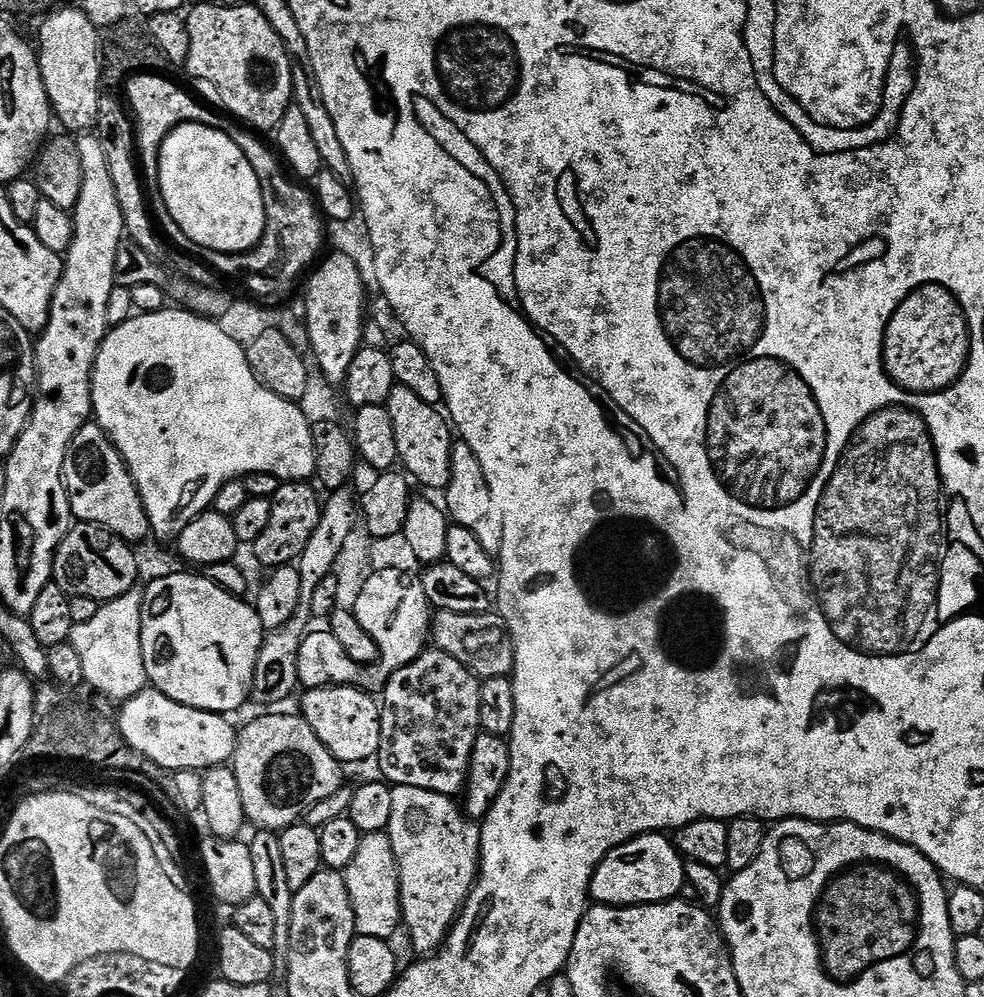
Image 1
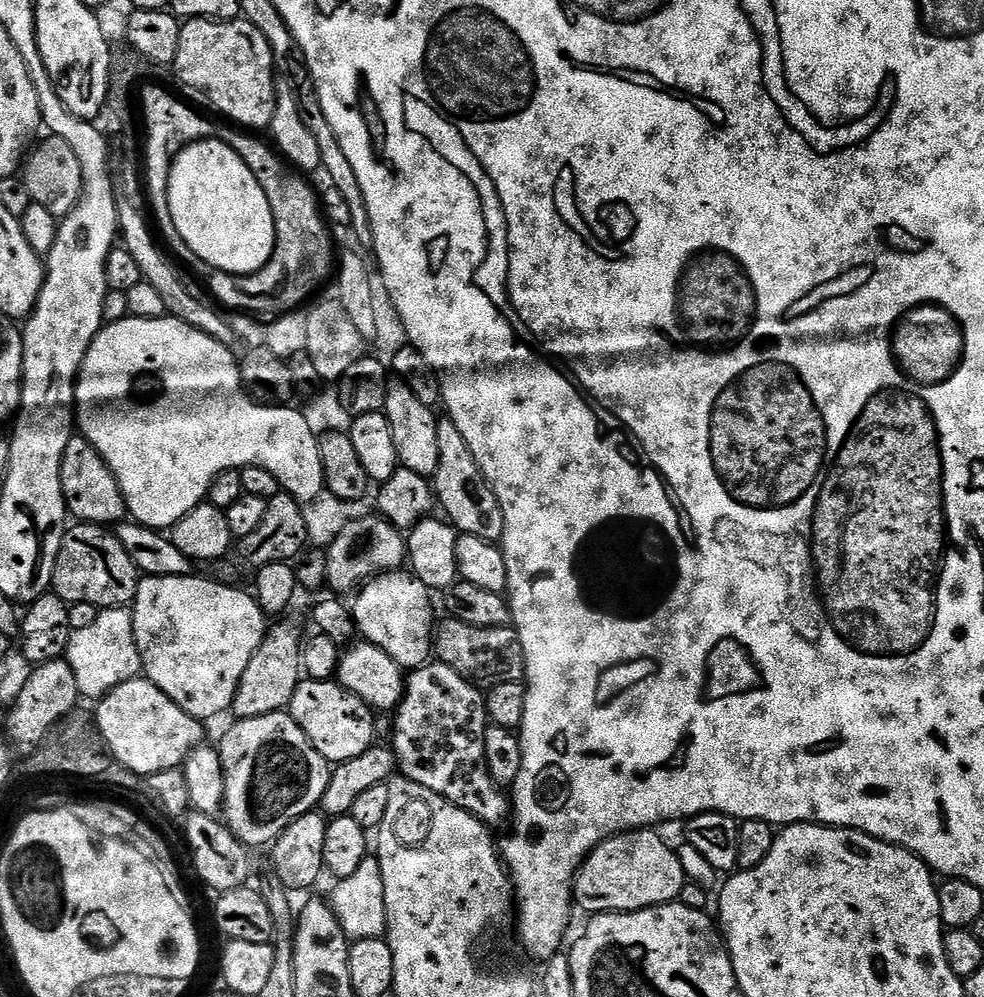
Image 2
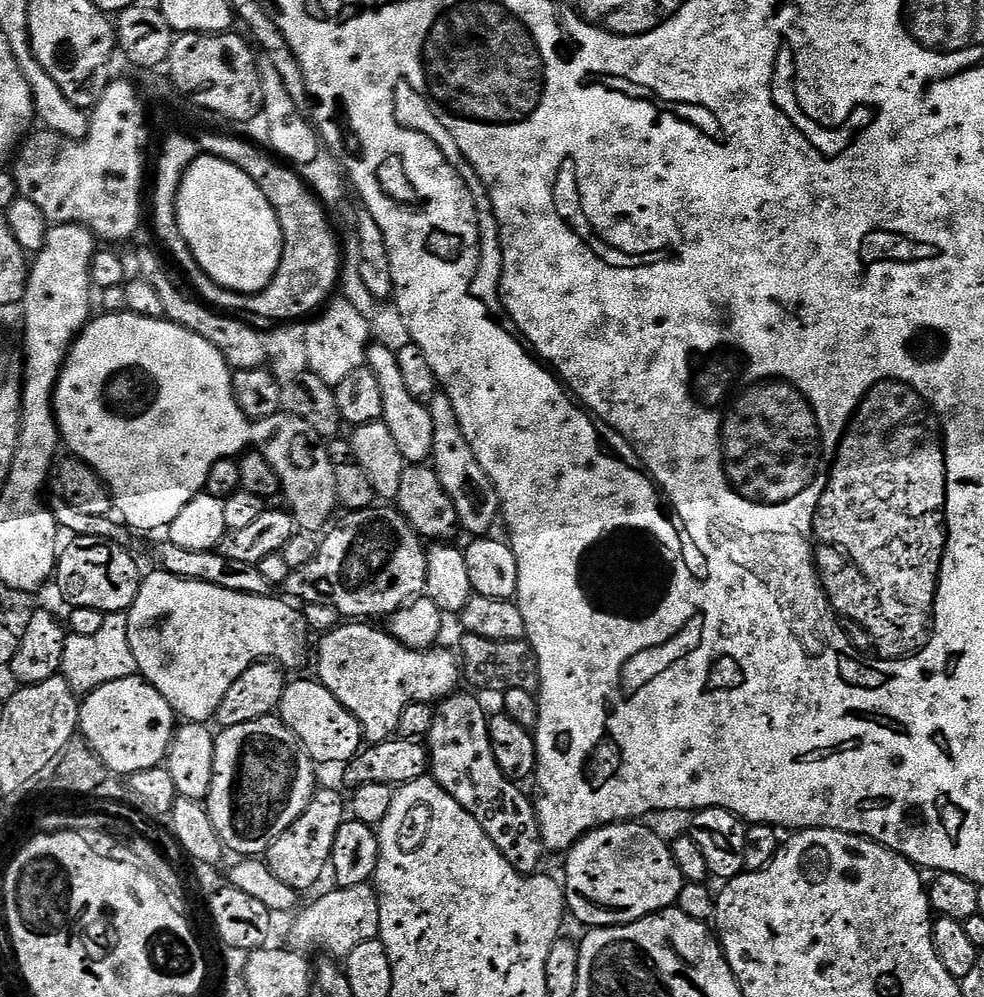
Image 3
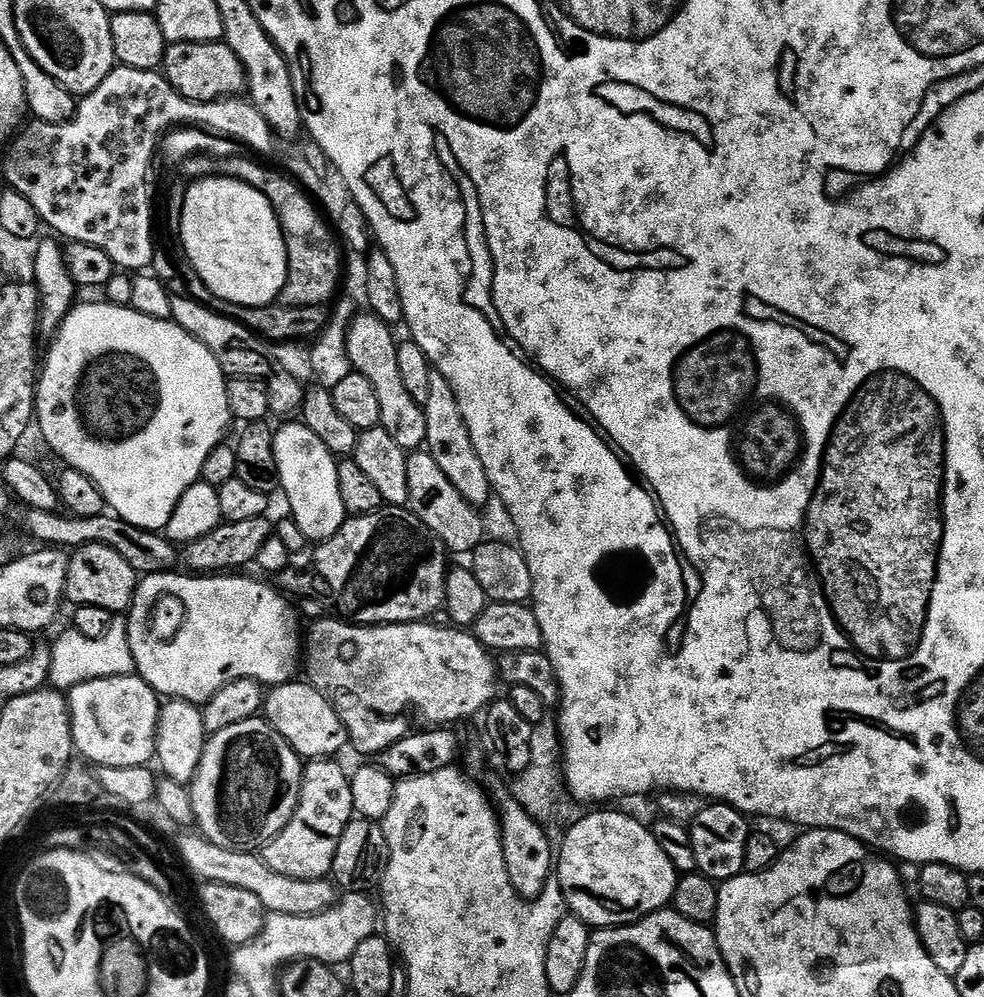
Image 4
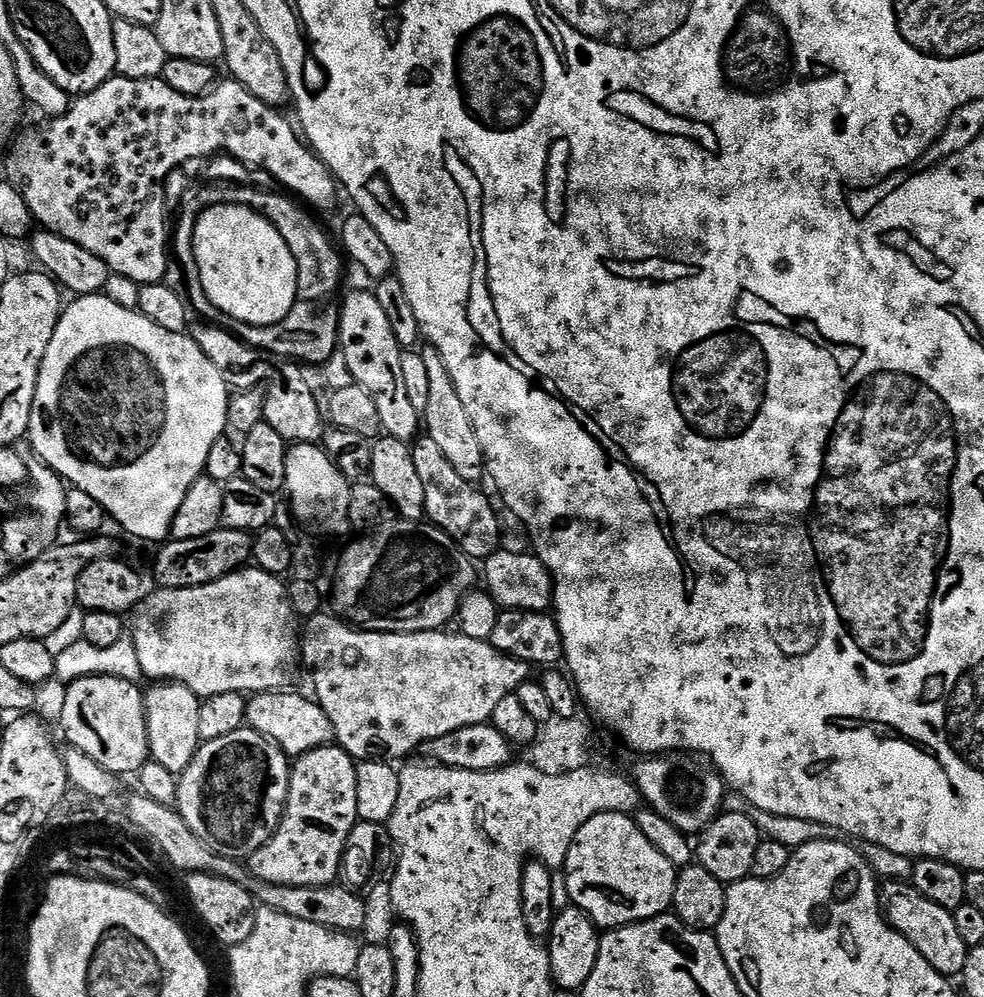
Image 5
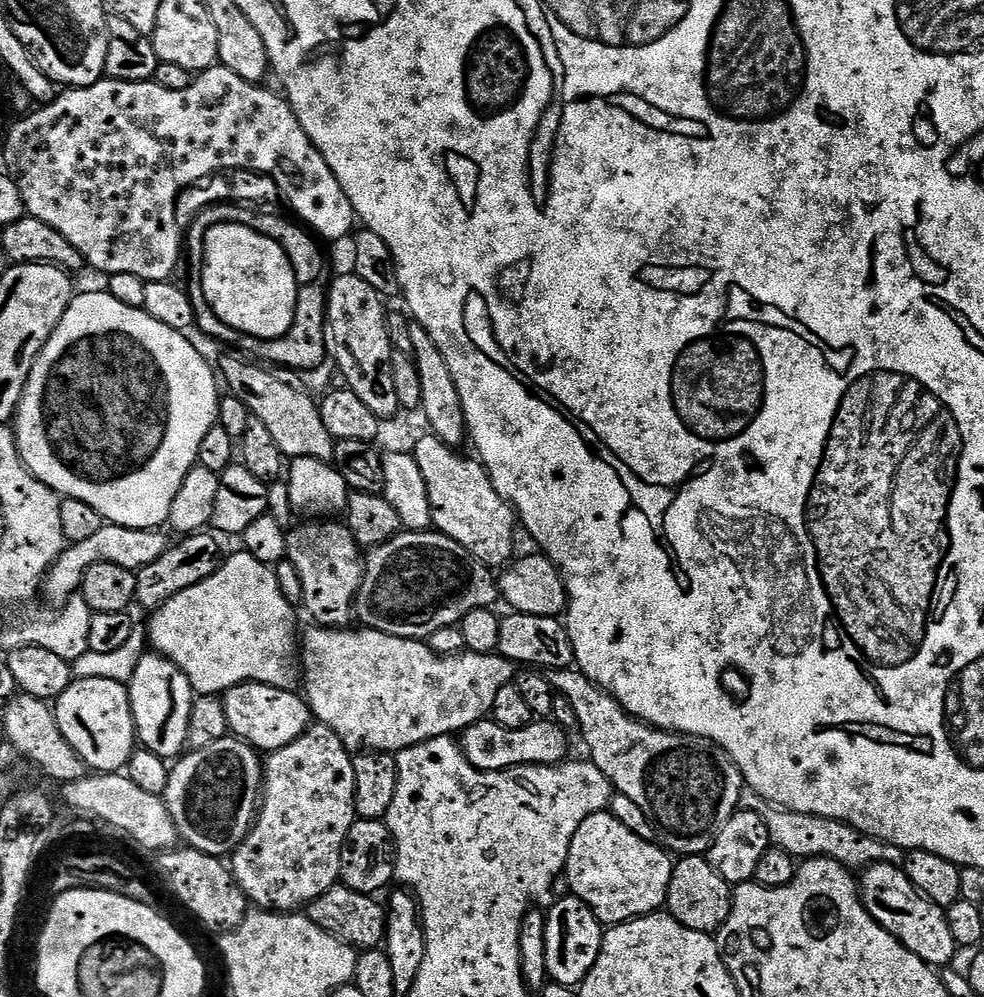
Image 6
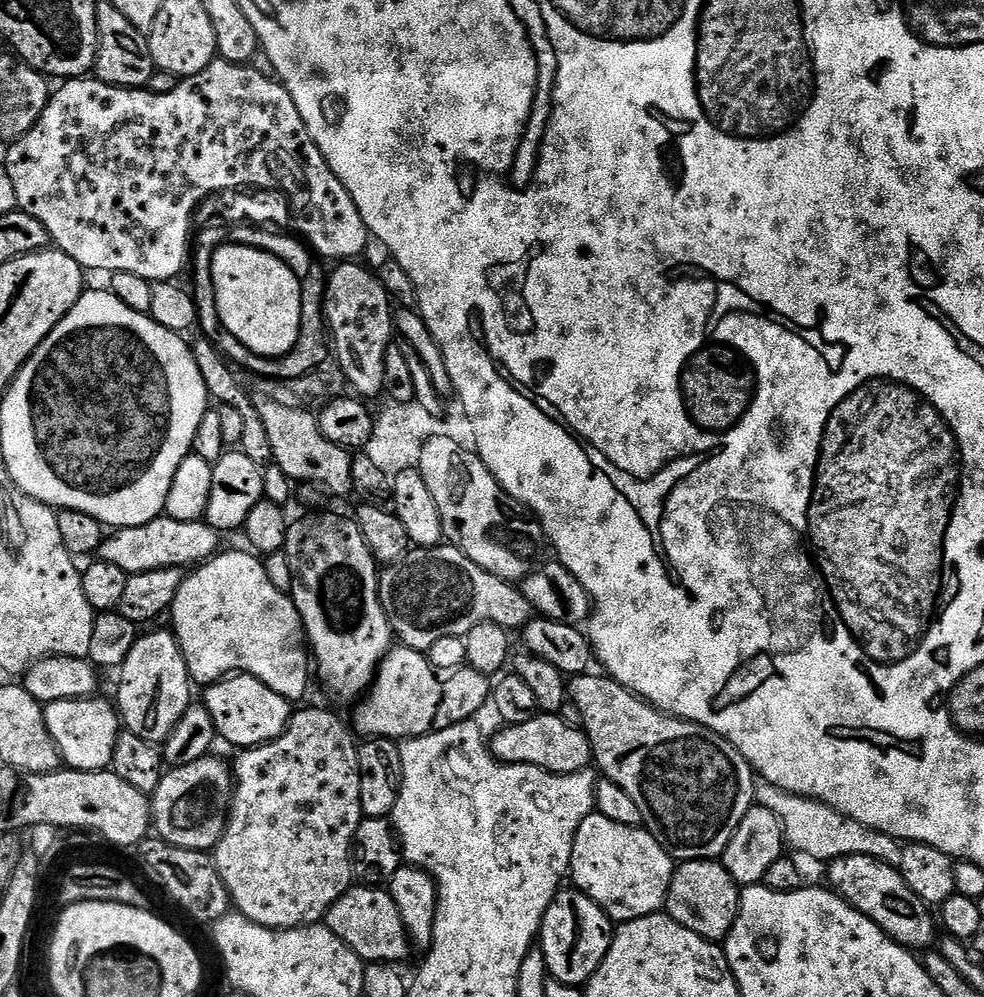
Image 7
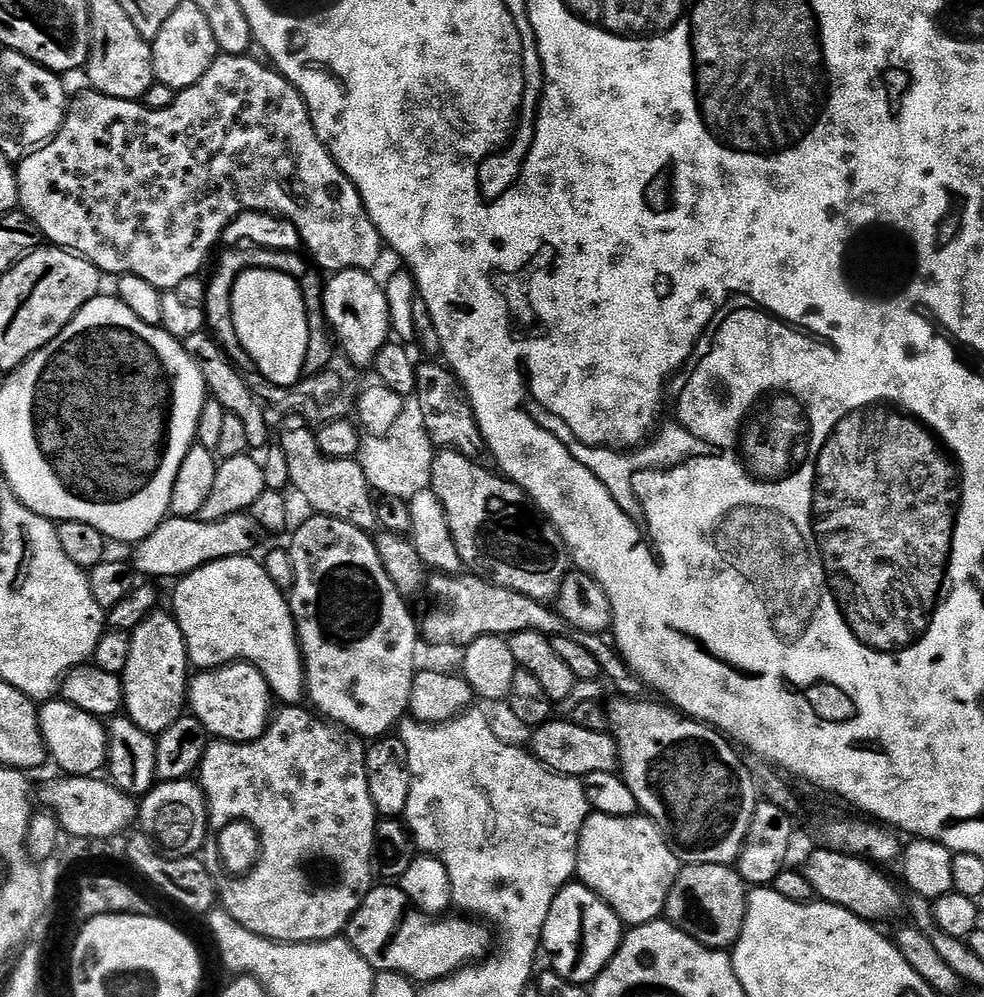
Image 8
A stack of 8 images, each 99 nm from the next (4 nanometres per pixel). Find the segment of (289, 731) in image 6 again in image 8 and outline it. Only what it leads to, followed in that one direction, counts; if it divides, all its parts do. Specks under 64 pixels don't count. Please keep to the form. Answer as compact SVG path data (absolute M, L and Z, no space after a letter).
M243 662L226 664L215 670L197 671L188 685L186 704L191 715L202 722L209 737L237 744L247 744L249 740L259 738L268 729L274 712L274 697L266 678L254 665Z

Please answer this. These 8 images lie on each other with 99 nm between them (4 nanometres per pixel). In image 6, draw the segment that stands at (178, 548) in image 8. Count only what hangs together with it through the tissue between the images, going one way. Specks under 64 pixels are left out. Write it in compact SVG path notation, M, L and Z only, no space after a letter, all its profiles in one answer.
M104 523L102 530L97 530L87 542L68 544L64 553L53 564L48 575L44 577L42 596L52 606L63 606L73 599L72 596L81 591L84 575L90 566L95 564L117 564L123 568L139 570L150 566L170 547L170 540L163 536L163 531L150 528L127 528L117 524Z

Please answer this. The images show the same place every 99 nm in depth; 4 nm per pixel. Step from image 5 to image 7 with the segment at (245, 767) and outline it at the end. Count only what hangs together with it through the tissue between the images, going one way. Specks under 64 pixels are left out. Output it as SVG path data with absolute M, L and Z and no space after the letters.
M215 754L165 771L150 796L155 835L179 848L199 852L215 849L216 843L224 836L224 825L228 823L233 787L233 769L229 765L227 768Z

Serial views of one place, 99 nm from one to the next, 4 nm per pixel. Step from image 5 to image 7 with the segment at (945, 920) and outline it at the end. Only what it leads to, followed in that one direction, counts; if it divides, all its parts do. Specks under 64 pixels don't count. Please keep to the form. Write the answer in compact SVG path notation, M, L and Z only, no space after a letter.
M854 856L840 857L833 860L827 865L827 868L829 880L827 883L830 885L831 891L841 896L851 908L858 910L866 918L870 918L870 922L874 922L879 926L891 940L903 944L909 950L917 950L916 948L928 950L937 943L938 924L934 919L933 909L924 904L922 898L918 898L918 894L914 894L914 890L910 890L910 886L906 886L899 867L888 865L886 862L874 857Z

